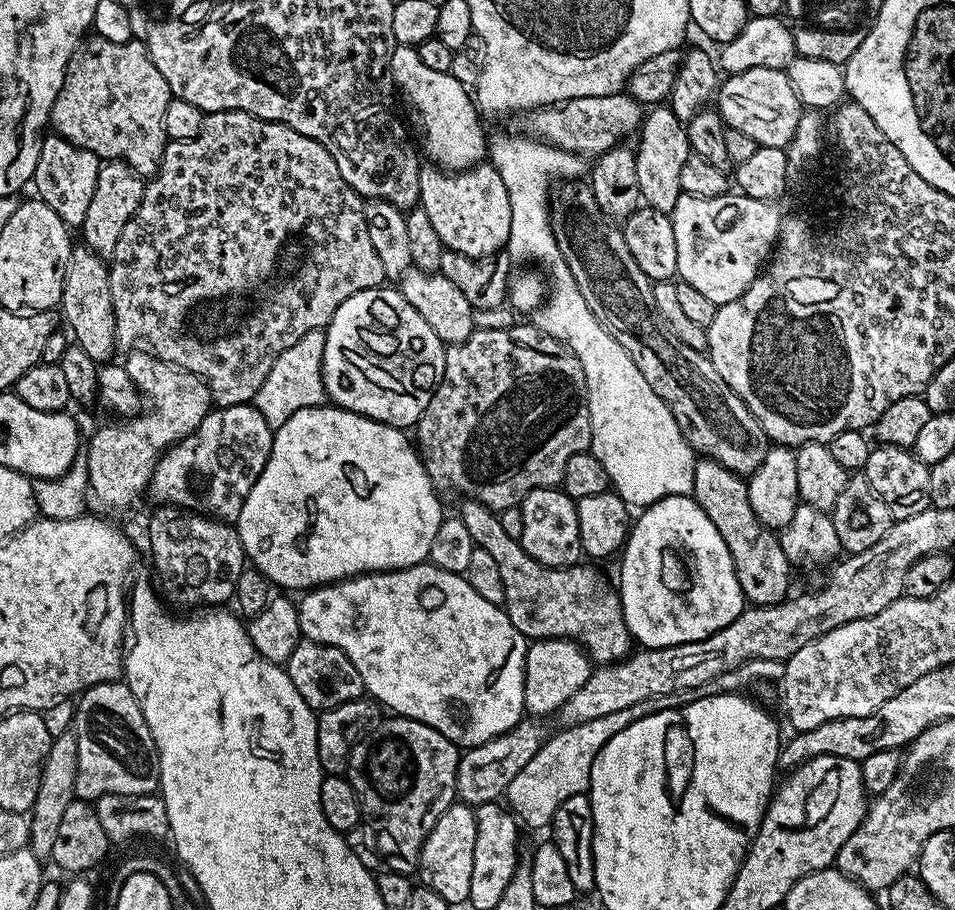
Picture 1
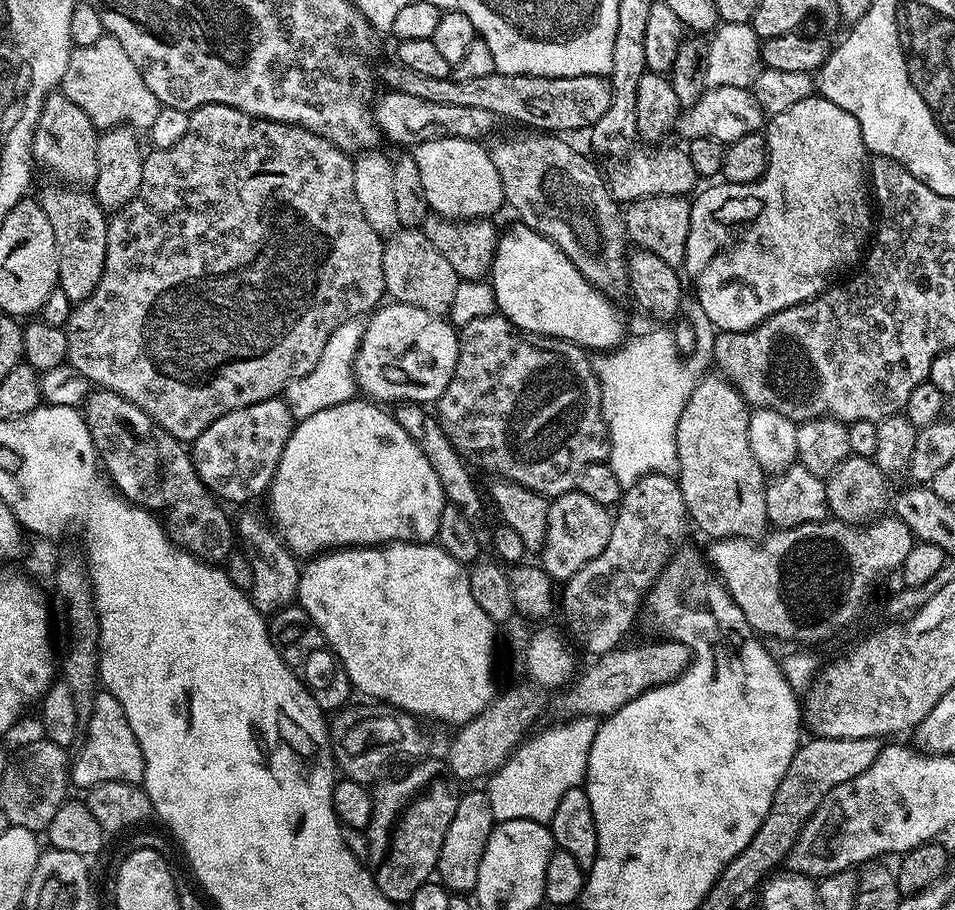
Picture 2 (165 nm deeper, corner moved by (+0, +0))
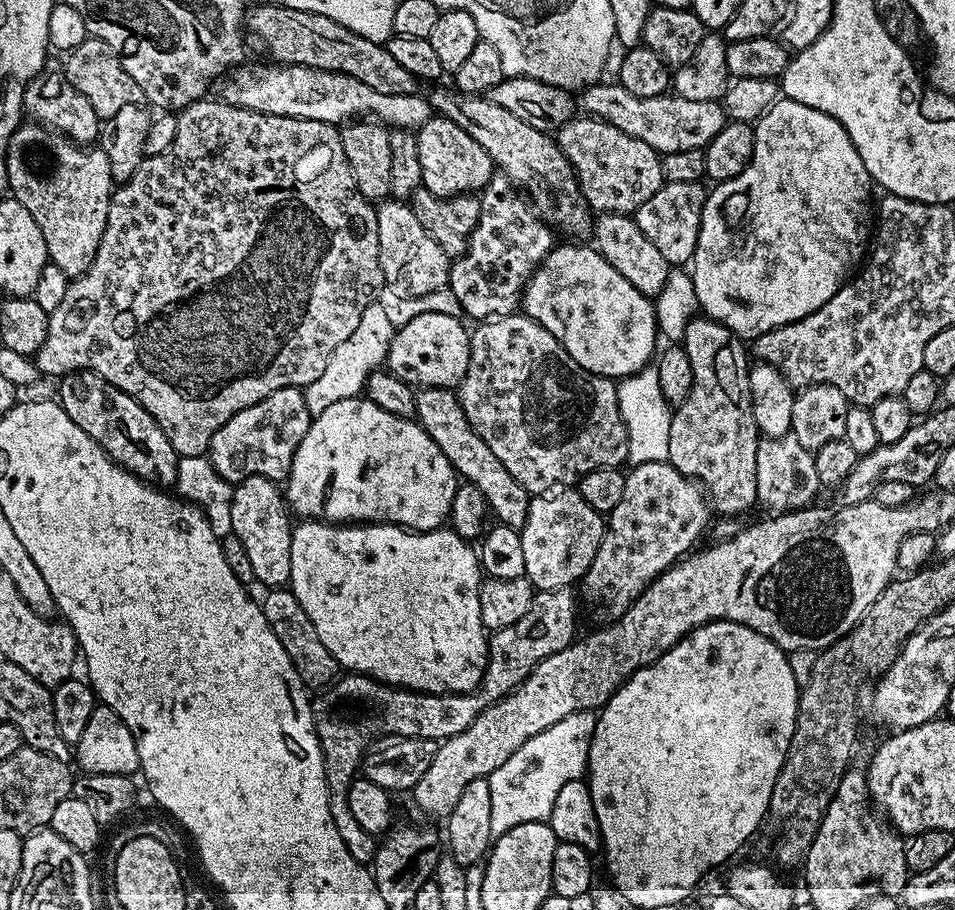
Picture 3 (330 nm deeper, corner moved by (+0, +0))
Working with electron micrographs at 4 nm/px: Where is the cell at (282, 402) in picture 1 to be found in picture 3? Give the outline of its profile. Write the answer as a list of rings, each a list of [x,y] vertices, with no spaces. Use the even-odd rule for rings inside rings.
[[[375,300],[369,303],[366,310],[362,312],[358,328],[346,338],[345,342],[342,342],[341,346],[338,346],[338,349],[334,350],[322,374],[303,391],[308,412],[315,418],[335,402],[359,395],[367,385],[369,373],[385,363],[389,342],[394,332],[395,329],[380,302]]]

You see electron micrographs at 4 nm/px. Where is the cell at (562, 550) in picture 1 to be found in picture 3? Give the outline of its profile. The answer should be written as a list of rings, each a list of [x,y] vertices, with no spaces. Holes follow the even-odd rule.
[[[420,388],[415,395],[415,419],[424,429],[424,433],[436,443],[438,450],[446,454],[446,458],[456,469],[457,477],[482,490],[482,498],[499,523],[520,529],[526,522],[530,493],[516,481],[510,470],[506,470],[506,466],[502,466],[502,462],[498,462],[498,458],[494,458],[490,446],[486,446],[486,442],[478,438],[462,410],[459,395],[452,388]]]

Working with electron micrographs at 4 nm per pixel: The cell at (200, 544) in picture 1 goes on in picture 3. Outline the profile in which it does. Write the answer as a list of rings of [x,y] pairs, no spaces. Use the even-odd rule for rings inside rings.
[[[87,370],[67,372],[59,377],[60,397],[58,403],[77,428],[86,430],[90,438],[100,443],[100,449],[107,454],[119,468],[124,468],[132,476],[145,484],[159,486],[168,490],[176,483],[177,454],[170,446],[170,438],[162,434],[162,428],[150,414],[130,394],[110,386],[106,378]]]

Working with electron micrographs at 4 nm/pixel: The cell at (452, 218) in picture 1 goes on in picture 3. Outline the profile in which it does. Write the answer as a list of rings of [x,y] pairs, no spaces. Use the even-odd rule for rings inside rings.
[[[433,115],[416,132],[418,162],[422,168],[421,185],[435,196],[463,196],[479,193],[494,175],[492,160],[453,120]]]

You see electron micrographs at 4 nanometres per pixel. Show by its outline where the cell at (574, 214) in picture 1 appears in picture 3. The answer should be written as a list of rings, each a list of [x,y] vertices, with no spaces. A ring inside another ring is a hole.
[[[455,86],[436,88],[432,93],[428,92],[426,97],[433,113],[453,120],[459,128],[466,130],[466,134],[470,134],[470,138],[474,138],[474,142],[478,142],[478,146],[482,146],[482,150],[486,150],[486,154],[498,169],[499,175],[505,176],[517,189],[526,193],[532,211],[549,228],[557,233],[565,232],[568,238],[580,238],[576,236],[584,235],[587,237],[591,233],[594,223],[593,209],[589,208],[586,198],[580,190],[580,184],[572,174],[572,167],[564,151],[549,133],[530,126],[527,120],[510,114],[510,110],[502,110],[502,106],[498,106],[493,100],[487,99],[483,95],[467,96],[464,92],[459,92]]]

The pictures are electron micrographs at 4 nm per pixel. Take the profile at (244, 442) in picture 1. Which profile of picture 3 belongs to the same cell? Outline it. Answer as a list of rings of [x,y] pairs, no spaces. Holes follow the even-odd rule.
[[[283,388],[246,410],[238,410],[238,414],[234,414],[234,418],[226,421],[210,438],[206,457],[218,475],[233,486],[251,476],[287,481],[294,454],[313,419],[307,410],[303,391]]]

